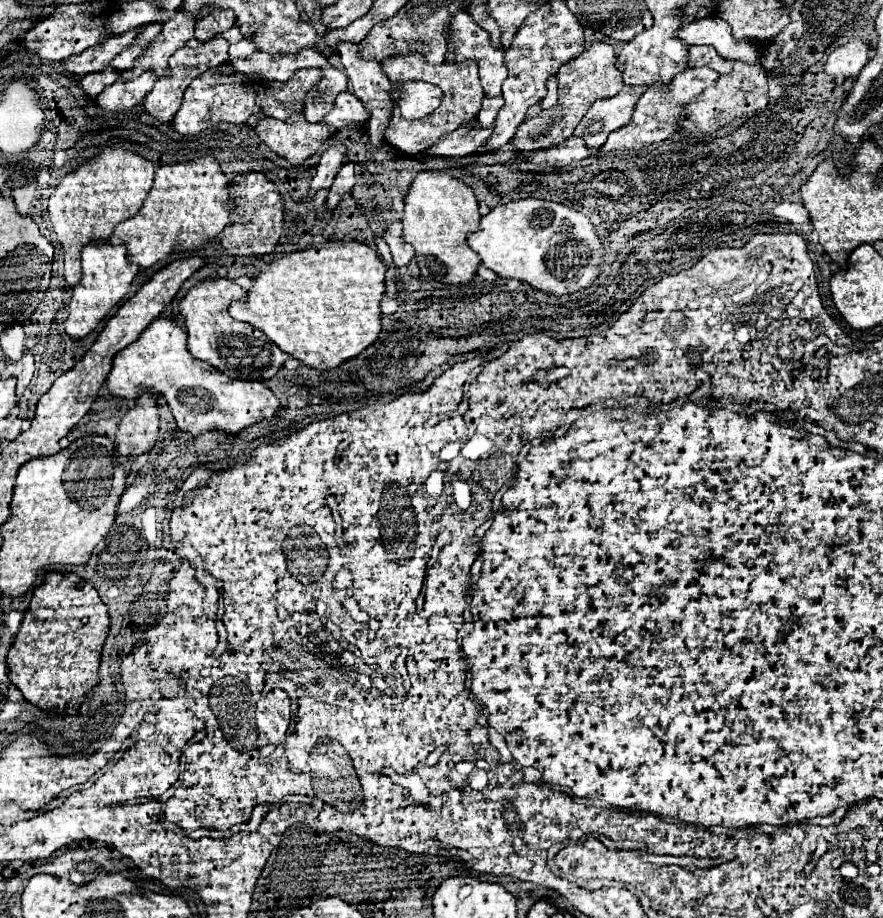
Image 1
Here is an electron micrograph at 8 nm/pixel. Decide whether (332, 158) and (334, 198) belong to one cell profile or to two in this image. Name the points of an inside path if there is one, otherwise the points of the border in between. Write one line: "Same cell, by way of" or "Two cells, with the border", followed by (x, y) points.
Two cells, with the border (329, 189), (331, 188), (331, 185), (333, 184), (333, 181), (335, 180), (337, 173), (341, 170), (341, 167), (344, 164)

